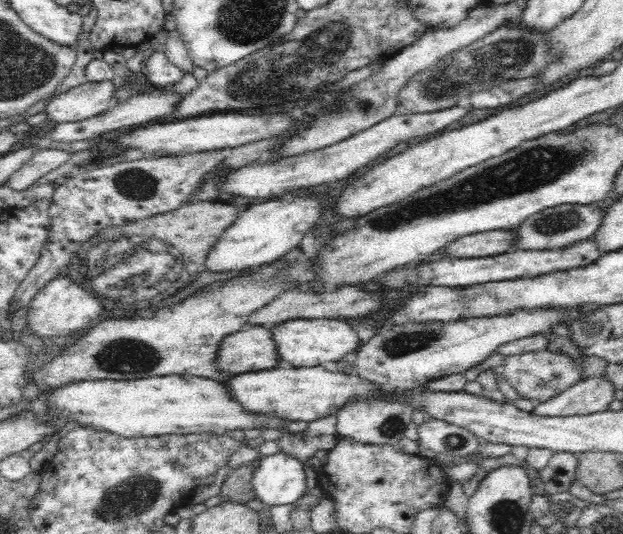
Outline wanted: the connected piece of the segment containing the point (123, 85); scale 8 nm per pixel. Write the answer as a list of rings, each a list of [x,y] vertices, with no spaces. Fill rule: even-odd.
[[[115,47],[103,49],[102,59],[113,67],[114,75],[110,79],[111,84],[115,86],[112,93],[113,102],[121,103],[133,95],[155,93],[160,90],[159,86],[148,80],[148,76],[143,74],[143,71],[134,72],[129,69],[125,64],[127,59],[122,53],[116,52]]]

